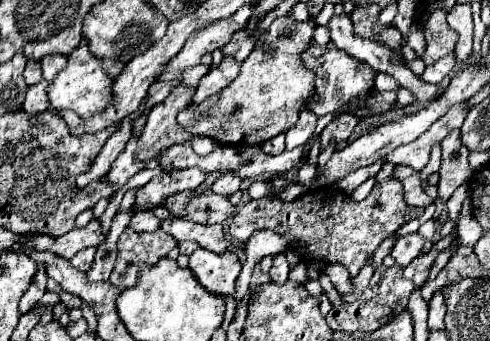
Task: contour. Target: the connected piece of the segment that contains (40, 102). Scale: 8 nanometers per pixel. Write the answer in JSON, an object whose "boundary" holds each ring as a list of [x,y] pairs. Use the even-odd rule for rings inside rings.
{"boundary":[[[42,80],[34,86],[28,86],[28,92],[26,92],[26,98],[24,98],[24,112],[28,114],[38,114],[38,112],[44,112],[50,108],[48,104],[48,98],[46,98],[46,86],[48,82]]]}

